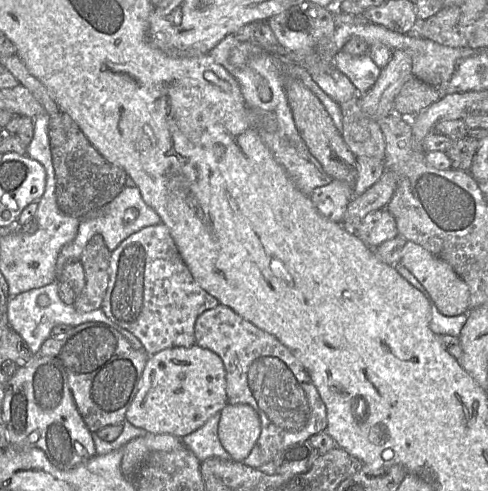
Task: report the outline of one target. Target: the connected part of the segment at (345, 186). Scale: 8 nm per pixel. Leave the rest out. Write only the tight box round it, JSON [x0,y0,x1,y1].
[309,179,354,223]

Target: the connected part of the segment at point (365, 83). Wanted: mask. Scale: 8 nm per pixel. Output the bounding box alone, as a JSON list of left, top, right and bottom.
[333,49,382,94]

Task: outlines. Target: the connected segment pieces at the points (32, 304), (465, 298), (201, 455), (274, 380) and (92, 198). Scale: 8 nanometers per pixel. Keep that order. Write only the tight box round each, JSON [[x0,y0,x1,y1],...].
[[7,281,115,355],[400,241,470,317],[182,413,233,462],[195,303,327,463],[48,112,127,218]]

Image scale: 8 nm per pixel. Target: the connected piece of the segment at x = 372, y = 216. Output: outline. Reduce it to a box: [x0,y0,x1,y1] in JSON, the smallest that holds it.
[354,208,399,249]

